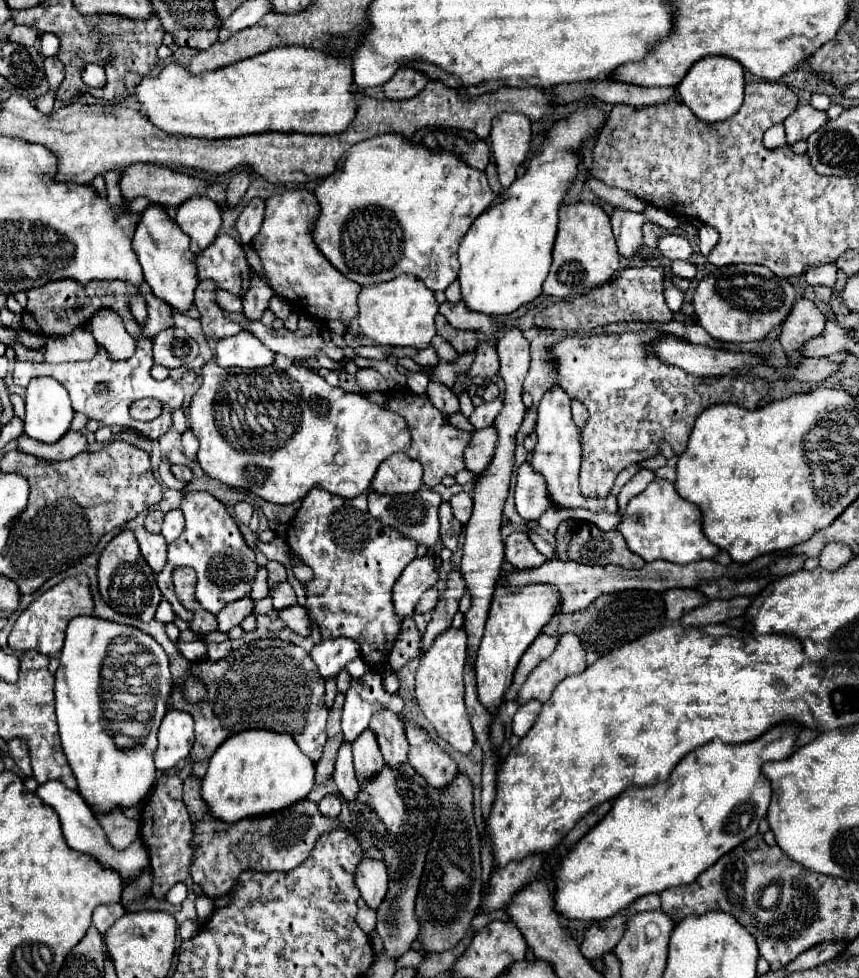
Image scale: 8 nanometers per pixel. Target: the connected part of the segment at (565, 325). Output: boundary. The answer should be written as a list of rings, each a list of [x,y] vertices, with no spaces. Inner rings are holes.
[[[655,257],[643,259],[643,267],[627,265],[613,281],[591,289],[587,295],[573,301],[557,301],[541,309],[535,317],[535,327],[551,327],[567,333],[591,333],[595,327],[627,321],[671,321],[673,313],[663,297],[663,265]]]

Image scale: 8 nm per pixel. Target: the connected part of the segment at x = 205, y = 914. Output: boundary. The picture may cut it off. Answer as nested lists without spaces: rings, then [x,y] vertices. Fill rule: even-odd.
[[[199,895],[197,897],[196,910],[197,910],[197,923],[205,923],[211,915],[213,915],[213,905],[211,905],[211,901],[209,899],[205,899],[203,895]]]

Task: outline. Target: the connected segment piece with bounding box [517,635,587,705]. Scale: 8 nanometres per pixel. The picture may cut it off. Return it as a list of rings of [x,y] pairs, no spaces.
[[[561,635],[557,649],[545,661],[541,661],[529,675],[527,683],[523,683],[517,701],[519,705],[537,699],[547,703],[557,683],[561,683],[569,675],[583,673],[587,667],[585,663],[585,649],[577,635]]]

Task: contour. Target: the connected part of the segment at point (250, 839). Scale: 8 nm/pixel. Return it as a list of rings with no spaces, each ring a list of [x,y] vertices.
[[[195,777],[183,783],[183,803],[187,807],[189,819],[193,823],[193,869],[189,871],[193,881],[203,889],[205,897],[217,899],[225,897],[237,883],[239,875],[247,869],[253,871],[291,871],[301,861],[307,859],[319,835],[339,829],[337,819],[323,817],[319,807],[309,799],[295,803],[289,809],[271,813],[259,819],[243,819],[241,823],[227,825],[209,815],[207,805],[201,795],[201,781]]]

